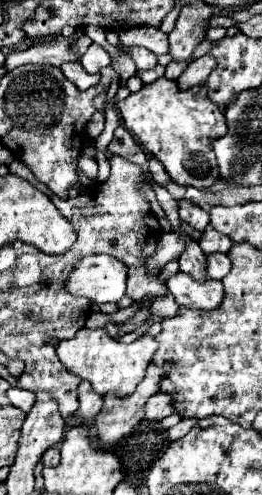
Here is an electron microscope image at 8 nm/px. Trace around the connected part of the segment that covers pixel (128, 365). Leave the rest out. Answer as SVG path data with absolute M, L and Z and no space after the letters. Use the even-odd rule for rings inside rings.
M81 329L73 339L59 341L57 345L57 357L65 365L65 369L81 379L87 379L93 387L95 393L105 395L113 391L119 397L127 397L135 391L139 385L139 379L143 379L145 369L157 351L157 343L153 337L139 337L137 343L117 343L113 337L109 337L103 329L91 331L91 329Z

